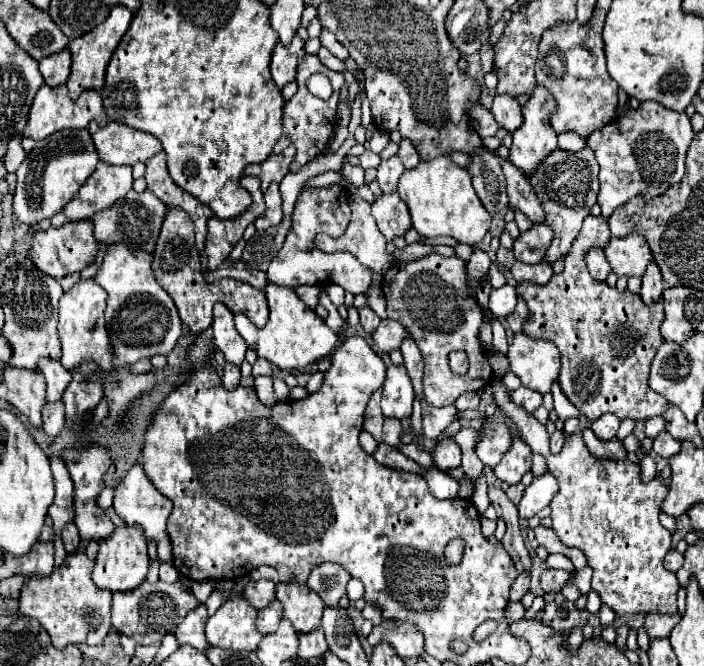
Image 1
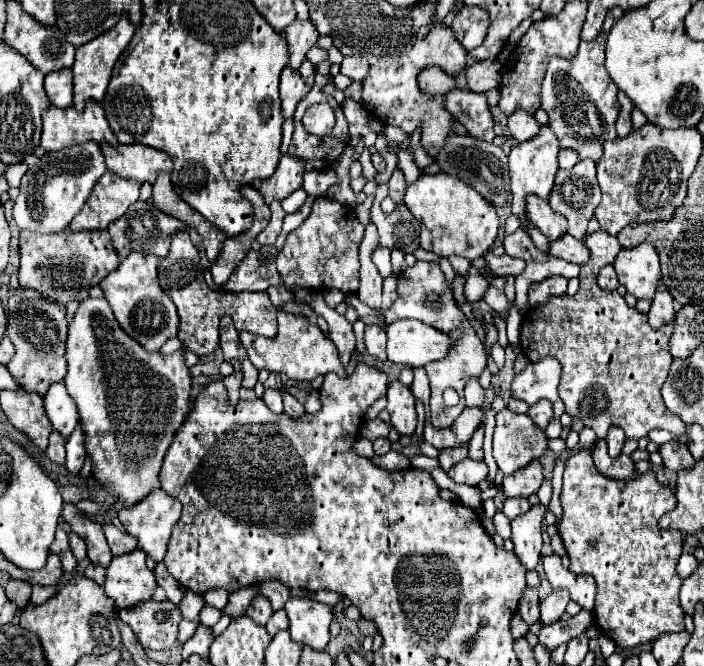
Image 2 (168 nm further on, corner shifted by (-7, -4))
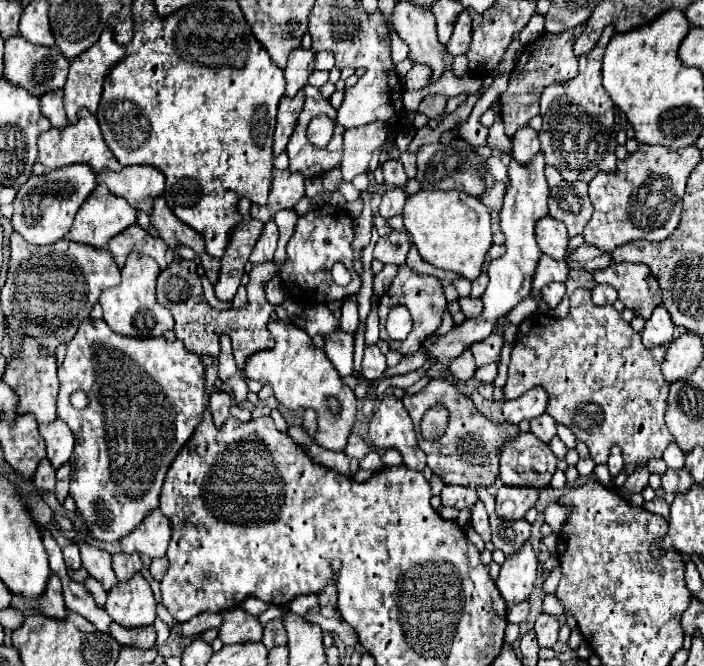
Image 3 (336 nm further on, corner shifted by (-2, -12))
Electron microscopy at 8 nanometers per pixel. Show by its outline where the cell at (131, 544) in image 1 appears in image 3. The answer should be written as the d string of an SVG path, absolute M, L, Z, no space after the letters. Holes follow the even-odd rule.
M142 574L134 576L130 584L116 584L108 592L106 612L116 624L126 628L142 628L154 624L156 600L150 584L142 578Z

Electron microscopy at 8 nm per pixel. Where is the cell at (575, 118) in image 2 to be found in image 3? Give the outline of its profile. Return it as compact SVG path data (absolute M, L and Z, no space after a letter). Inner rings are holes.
M606 28L602 38L598 40L596 48L580 56L580 74L566 82L566 84L552 84L546 88L540 100L540 116L542 116L542 130L540 142L542 152L548 166L554 166L564 180L568 182L590 182L598 172L614 172L616 170L616 134L614 134L614 104L606 96L602 86L602 56L606 44L614 36L612 28Z

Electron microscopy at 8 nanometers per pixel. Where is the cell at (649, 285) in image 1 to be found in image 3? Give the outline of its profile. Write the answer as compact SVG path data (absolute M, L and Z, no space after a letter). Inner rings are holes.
M656 308L652 318L646 320L644 332L642 332L642 342L646 348L656 348L656 346L666 346L674 340L674 324L670 320L670 314L666 308Z

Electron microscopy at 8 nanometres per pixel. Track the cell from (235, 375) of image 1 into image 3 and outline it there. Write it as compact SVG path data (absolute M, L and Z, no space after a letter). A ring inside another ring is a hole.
M212 392L210 394L210 412L212 412L212 418L214 418L214 424L220 428L226 418L230 416L228 410L230 410L230 396L226 392Z

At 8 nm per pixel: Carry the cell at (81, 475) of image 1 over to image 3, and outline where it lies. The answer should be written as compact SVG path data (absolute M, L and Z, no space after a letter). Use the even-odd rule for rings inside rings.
M120 552L120 554L112 556L112 568L114 568L120 582L128 582L136 572L140 572L144 568L144 564L138 554L126 556L124 552Z

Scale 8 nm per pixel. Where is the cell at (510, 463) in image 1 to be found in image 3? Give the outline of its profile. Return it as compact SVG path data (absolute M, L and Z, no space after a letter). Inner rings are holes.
M500 486L496 494L496 514L506 520L522 520L536 500L538 500L536 488L532 490L532 488Z

